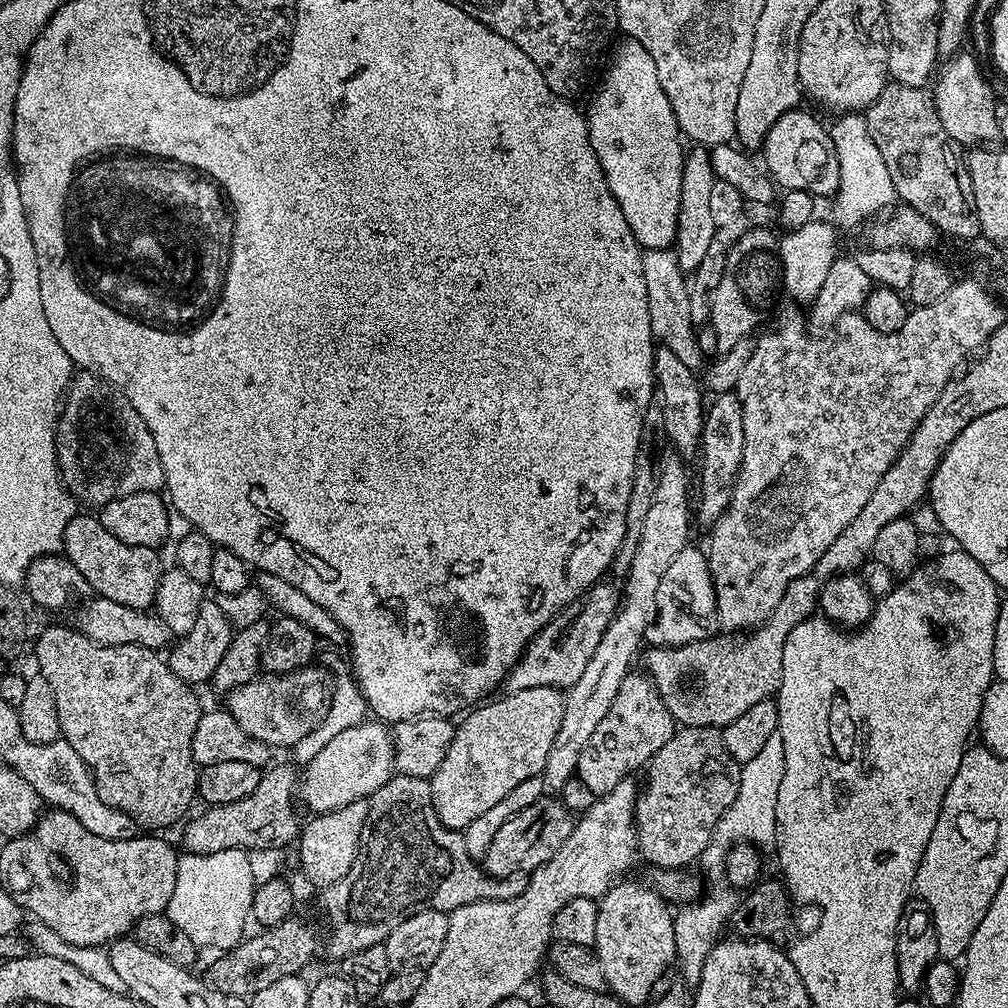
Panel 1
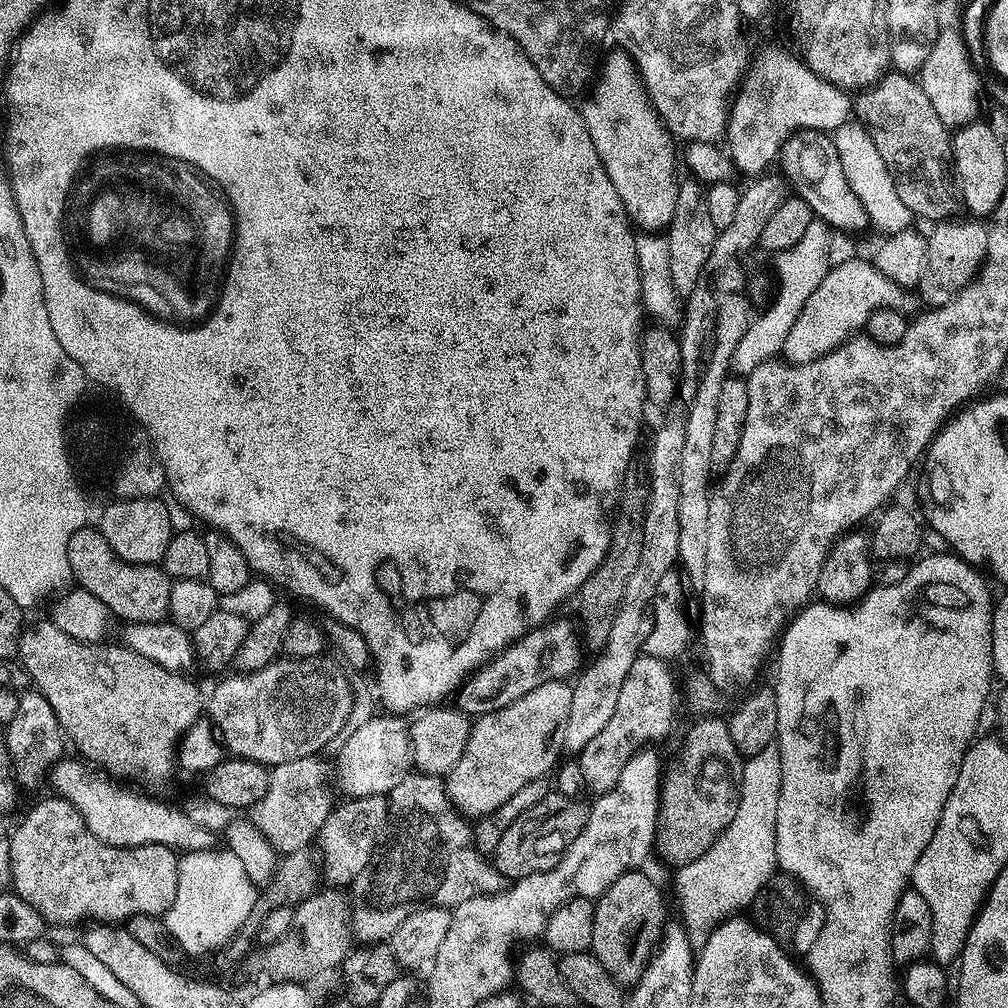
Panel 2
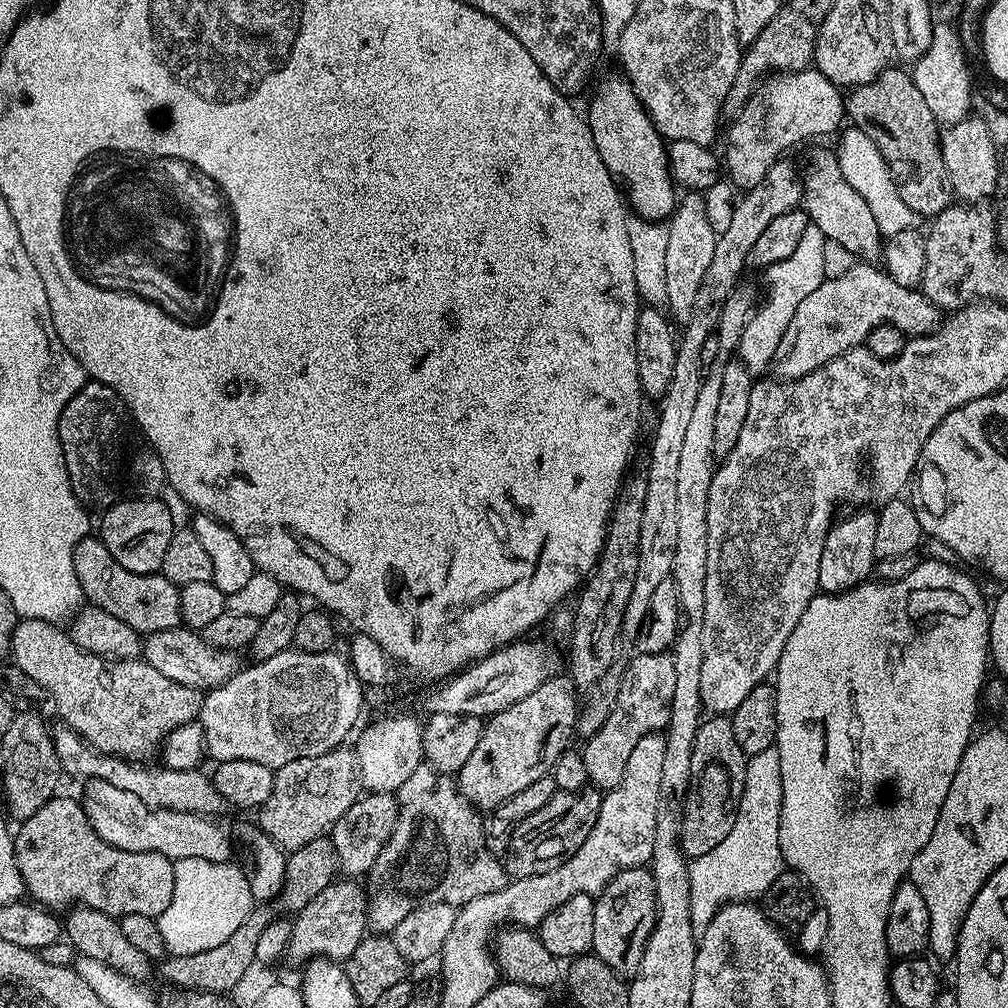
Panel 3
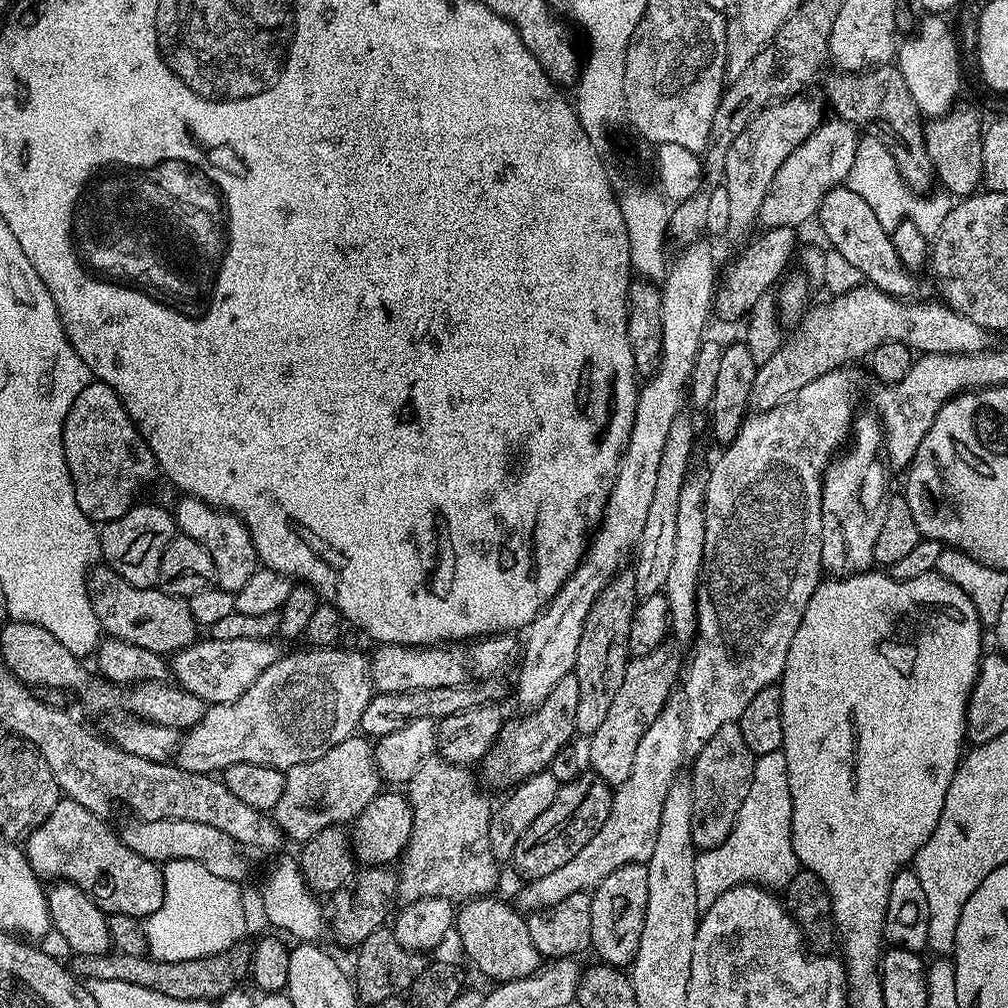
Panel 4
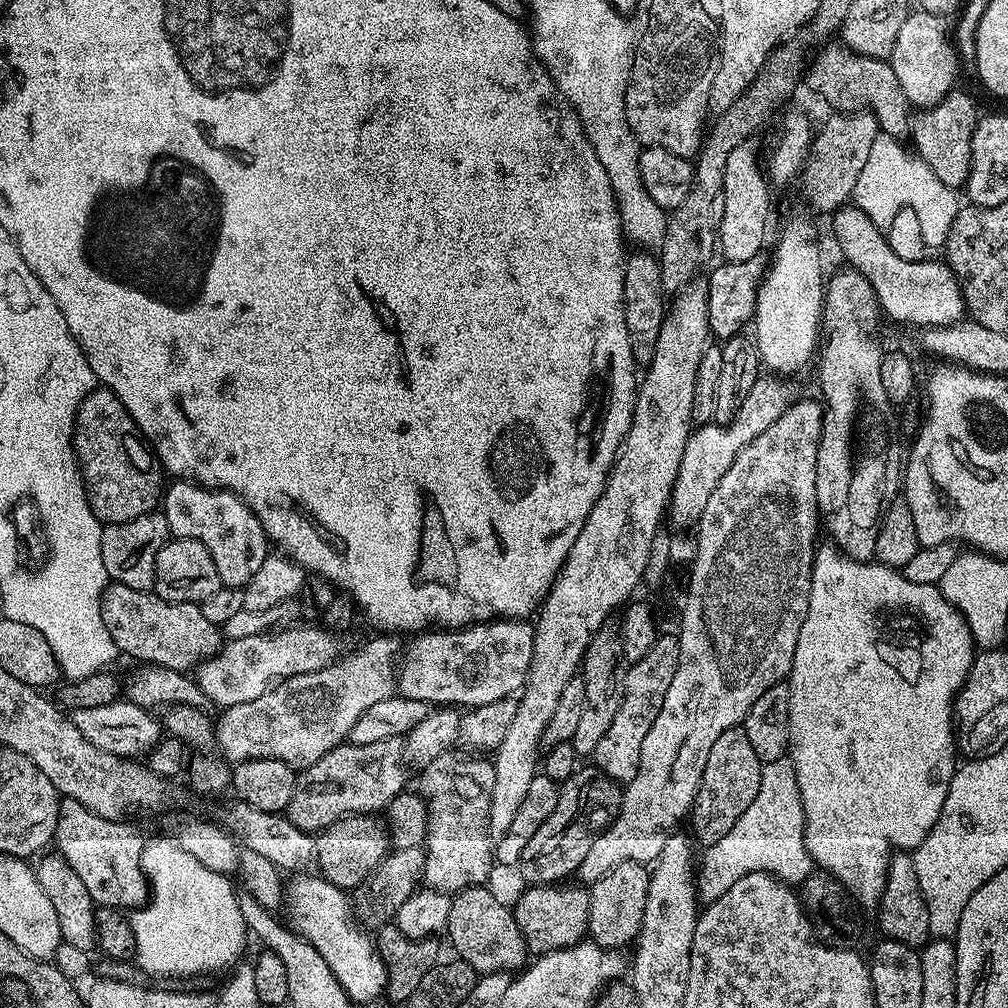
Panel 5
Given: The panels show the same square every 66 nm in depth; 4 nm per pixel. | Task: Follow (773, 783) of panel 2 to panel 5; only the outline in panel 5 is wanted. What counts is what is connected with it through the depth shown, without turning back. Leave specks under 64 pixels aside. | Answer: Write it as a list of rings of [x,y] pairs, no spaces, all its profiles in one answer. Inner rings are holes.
[[[791,759],[760,765],[758,794],[754,794],[754,802],[746,806],[746,814],[734,822],[734,830],[730,830],[726,838],[707,845],[703,852],[694,879],[699,899],[704,902],[722,898],[738,878],[746,878],[746,874],[755,872],[776,876],[783,884],[803,885],[814,865],[804,841],[802,798],[798,794],[798,778]]]

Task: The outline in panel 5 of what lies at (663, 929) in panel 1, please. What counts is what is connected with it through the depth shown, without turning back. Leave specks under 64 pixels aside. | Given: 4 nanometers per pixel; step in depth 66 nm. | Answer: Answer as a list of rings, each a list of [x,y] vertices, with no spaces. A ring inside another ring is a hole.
[[[627,860],[614,870],[607,872],[598,883],[590,888],[590,922],[588,936],[591,943],[600,948],[624,950],[640,934],[642,914],[646,914],[646,894],[650,872],[645,865]]]

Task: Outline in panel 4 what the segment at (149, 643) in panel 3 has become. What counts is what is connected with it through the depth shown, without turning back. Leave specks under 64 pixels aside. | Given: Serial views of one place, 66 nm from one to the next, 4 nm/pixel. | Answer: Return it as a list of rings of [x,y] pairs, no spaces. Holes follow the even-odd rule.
[[[230,638],[229,640],[201,639],[191,644],[189,648],[175,653],[170,660],[170,672],[175,683],[194,694],[205,705],[226,704],[234,702],[239,696],[252,686],[255,679],[268,666],[279,660],[281,650],[272,645],[271,639],[255,640],[254,638]]]

